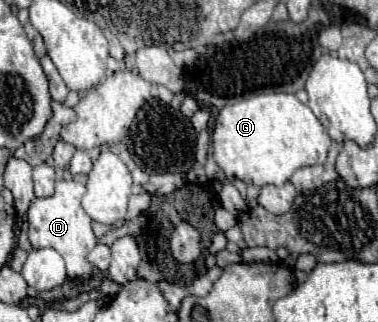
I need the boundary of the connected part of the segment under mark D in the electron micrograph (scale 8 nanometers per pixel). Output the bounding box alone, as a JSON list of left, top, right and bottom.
[28,180,98,280]

